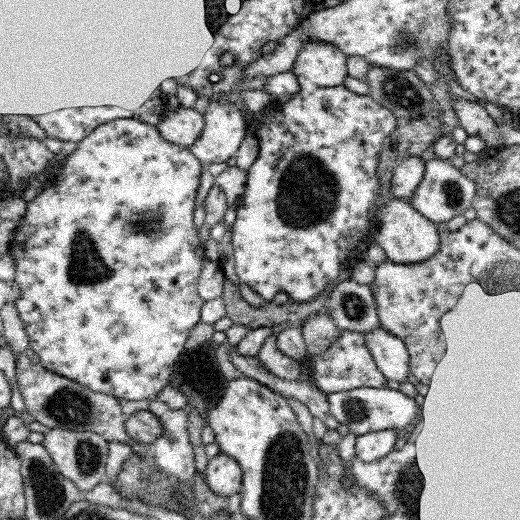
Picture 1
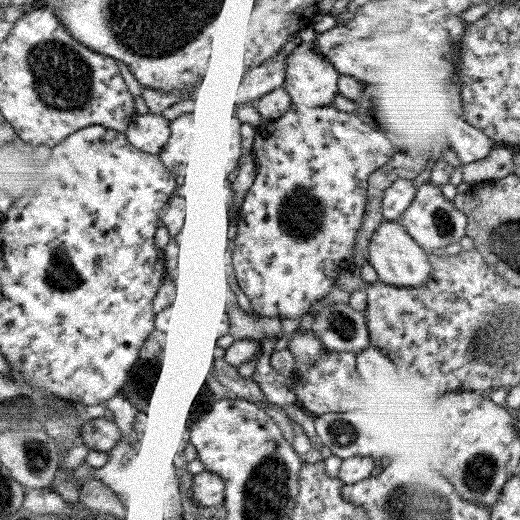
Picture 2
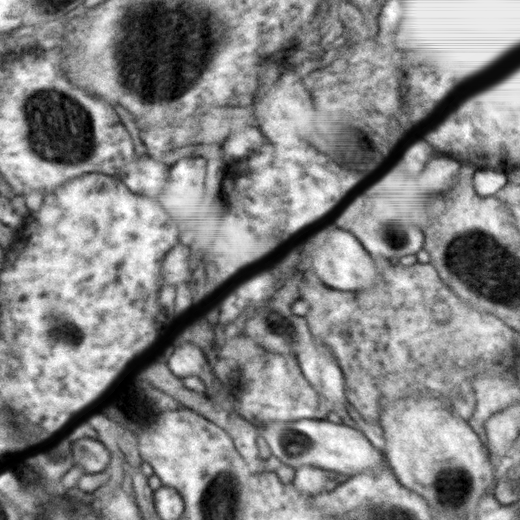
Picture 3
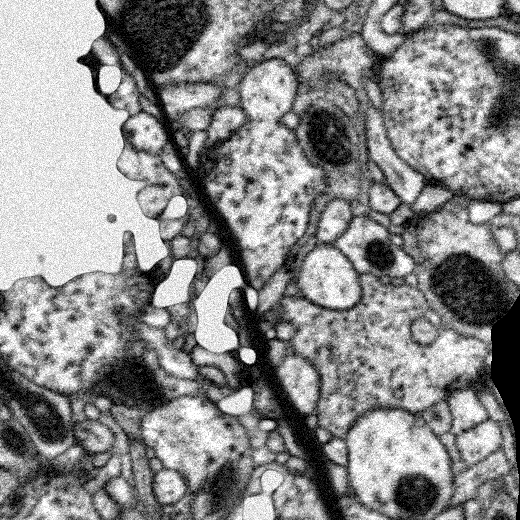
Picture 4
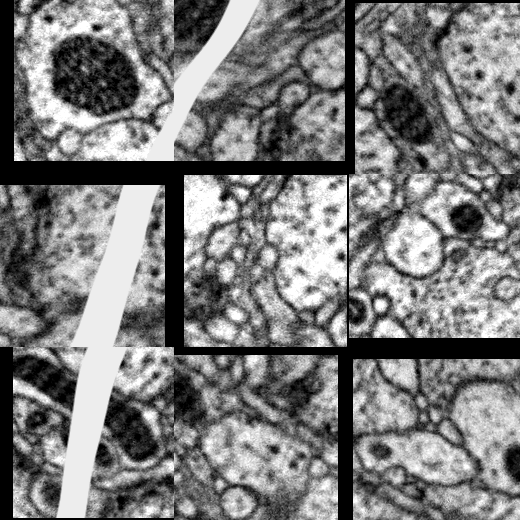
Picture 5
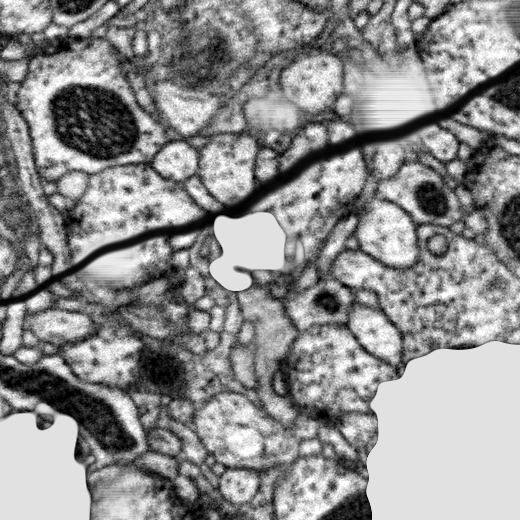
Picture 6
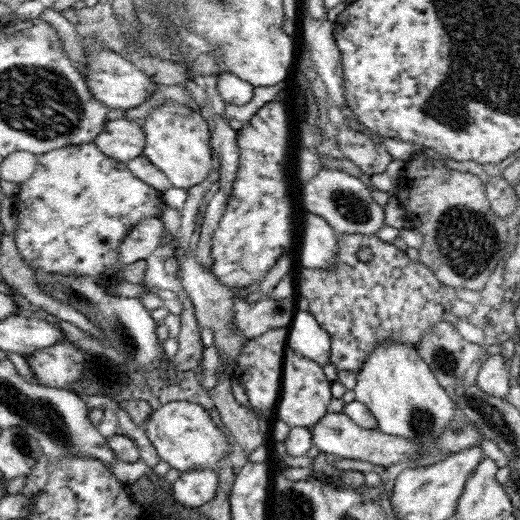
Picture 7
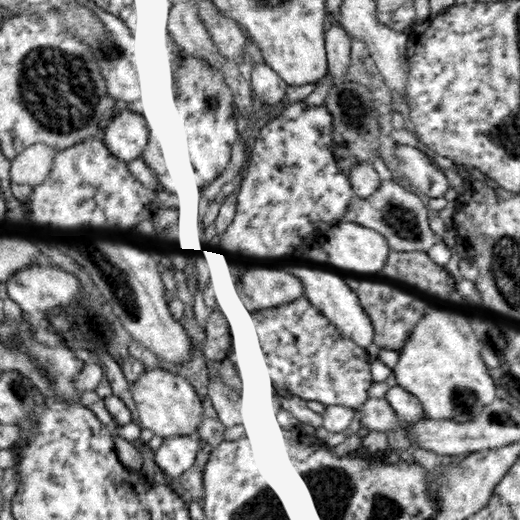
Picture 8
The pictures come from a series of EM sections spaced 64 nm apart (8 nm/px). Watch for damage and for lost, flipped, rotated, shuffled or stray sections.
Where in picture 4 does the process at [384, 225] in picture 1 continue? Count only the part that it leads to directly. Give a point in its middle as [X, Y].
[327, 278]

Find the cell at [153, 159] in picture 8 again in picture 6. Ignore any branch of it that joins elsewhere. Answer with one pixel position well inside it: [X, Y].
[225, 169]

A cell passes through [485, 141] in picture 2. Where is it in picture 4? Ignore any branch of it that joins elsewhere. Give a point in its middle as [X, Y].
[406, 182]

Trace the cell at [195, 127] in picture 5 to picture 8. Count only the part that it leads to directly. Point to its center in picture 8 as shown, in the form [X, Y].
[126, 136]

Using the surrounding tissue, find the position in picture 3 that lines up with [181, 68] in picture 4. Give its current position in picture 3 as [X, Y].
[191, 92]

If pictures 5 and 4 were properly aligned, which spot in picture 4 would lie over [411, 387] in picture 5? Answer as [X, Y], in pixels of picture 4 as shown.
[304, 401]

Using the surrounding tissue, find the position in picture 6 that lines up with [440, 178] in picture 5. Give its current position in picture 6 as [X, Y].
[409, 163]

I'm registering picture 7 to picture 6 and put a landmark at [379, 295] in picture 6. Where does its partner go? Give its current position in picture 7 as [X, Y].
[309, 303]

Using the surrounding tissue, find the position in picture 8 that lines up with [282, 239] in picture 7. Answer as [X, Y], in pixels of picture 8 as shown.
[289, 248]

